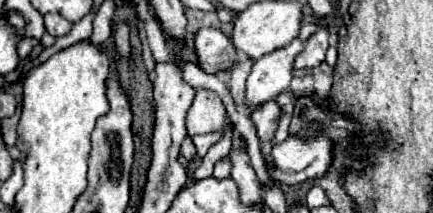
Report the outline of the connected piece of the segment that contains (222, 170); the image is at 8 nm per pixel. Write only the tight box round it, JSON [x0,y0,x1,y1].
[213,156,231,180]

